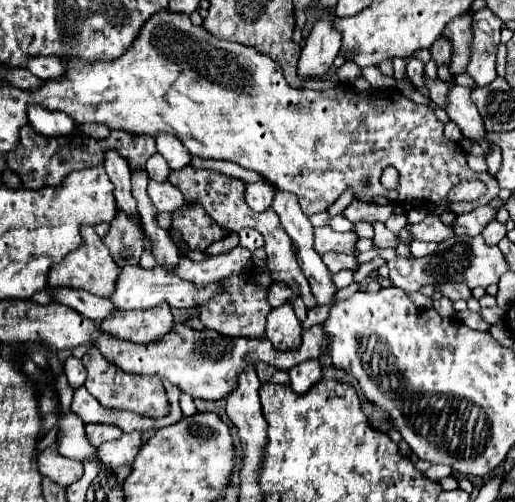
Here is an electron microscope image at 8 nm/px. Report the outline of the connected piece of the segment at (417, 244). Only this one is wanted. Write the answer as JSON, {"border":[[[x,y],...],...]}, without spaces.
{"border":[[[412,240],[412,244],[410,244],[410,252],[412,252],[412,256],[430,256],[430,254],[436,252],[436,244],[434,244],[434,242]]]}

